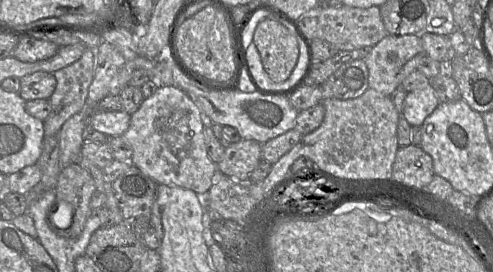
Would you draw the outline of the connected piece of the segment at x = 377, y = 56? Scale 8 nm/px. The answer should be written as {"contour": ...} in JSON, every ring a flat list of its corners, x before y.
{"contour":[[386,35,365,59,369,88,390,96,426,56,420,35]]}

